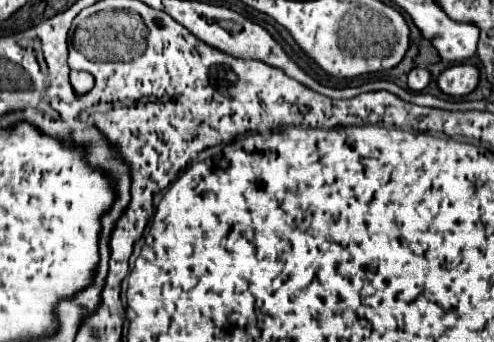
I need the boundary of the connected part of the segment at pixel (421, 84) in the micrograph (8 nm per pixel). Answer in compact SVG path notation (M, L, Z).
M414 68L410 74L408 74L408 88L412 92L422 92L430 82L430 72L424 70L424 68Z

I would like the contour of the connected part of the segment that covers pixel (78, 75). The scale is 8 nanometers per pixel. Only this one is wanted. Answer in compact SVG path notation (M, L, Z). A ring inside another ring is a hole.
M70 72L70 84L76 96L86 94L94 86L94 78L88 72Z

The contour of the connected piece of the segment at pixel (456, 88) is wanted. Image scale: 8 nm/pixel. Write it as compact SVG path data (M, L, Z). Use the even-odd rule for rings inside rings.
M458 64L446 68L438 76L438 88L446 96L466 96L478 86L478 68L470 64Z

